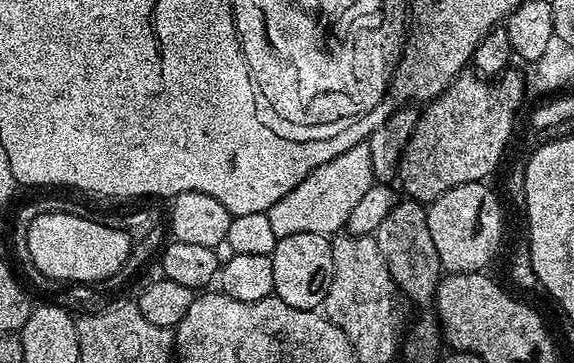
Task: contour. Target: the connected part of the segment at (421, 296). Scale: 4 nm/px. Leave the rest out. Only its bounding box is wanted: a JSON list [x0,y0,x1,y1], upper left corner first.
[373,198,443,304]

